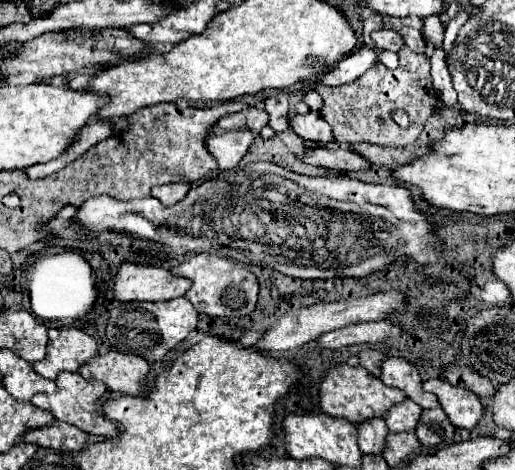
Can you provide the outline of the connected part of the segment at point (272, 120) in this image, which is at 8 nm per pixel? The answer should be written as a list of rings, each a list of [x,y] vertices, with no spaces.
[[[275,94],[265,98],[265,110],[269,112],[269,126],[279,134],[289,128],[289,102],[287,94]]]

